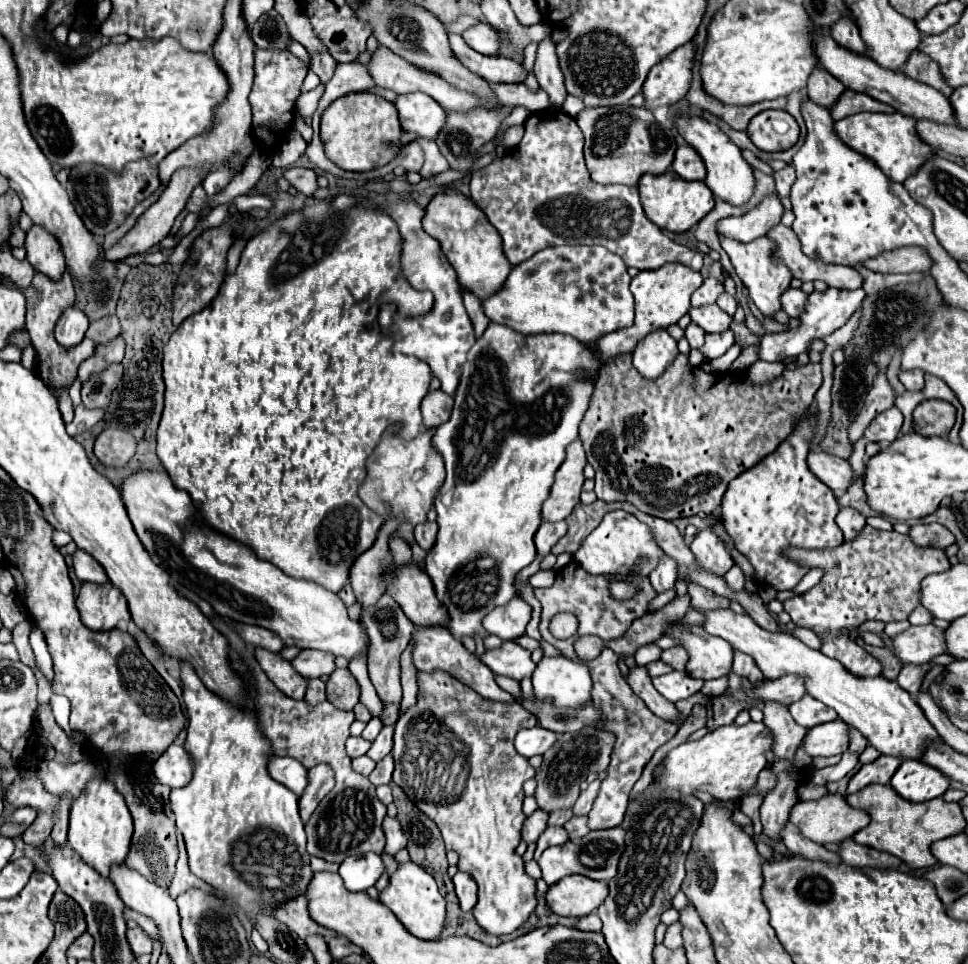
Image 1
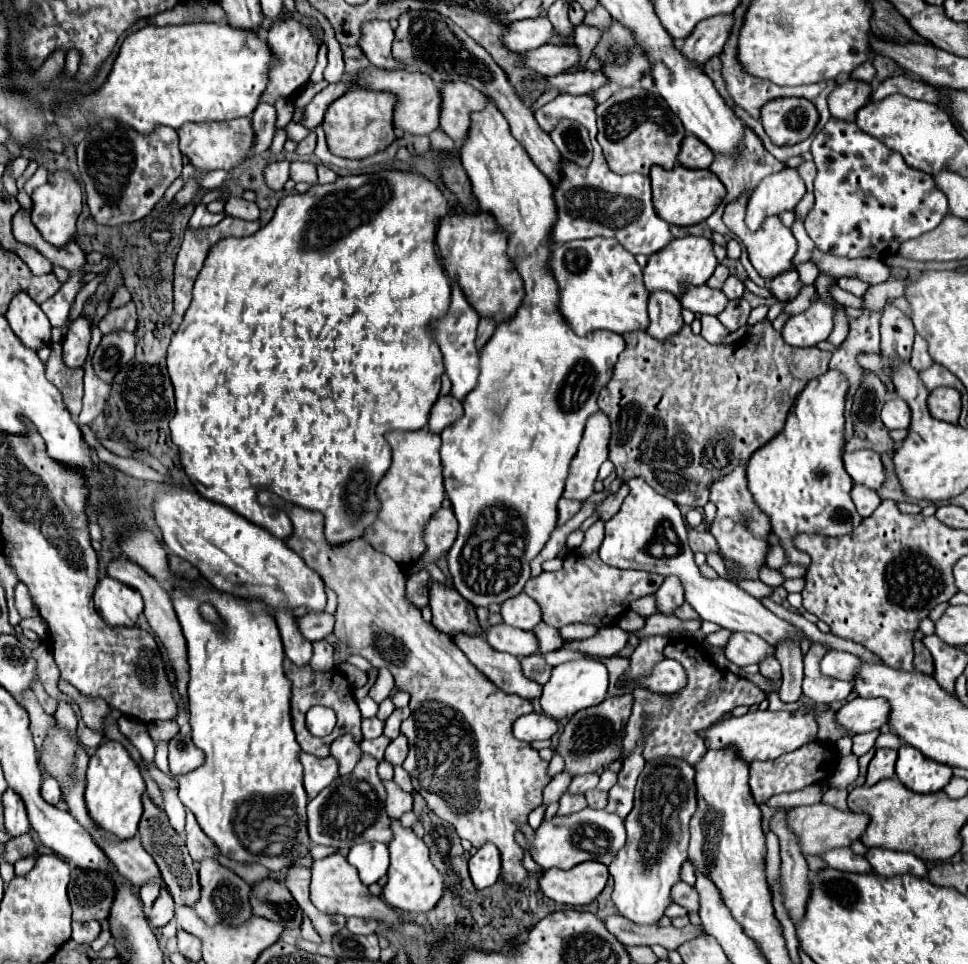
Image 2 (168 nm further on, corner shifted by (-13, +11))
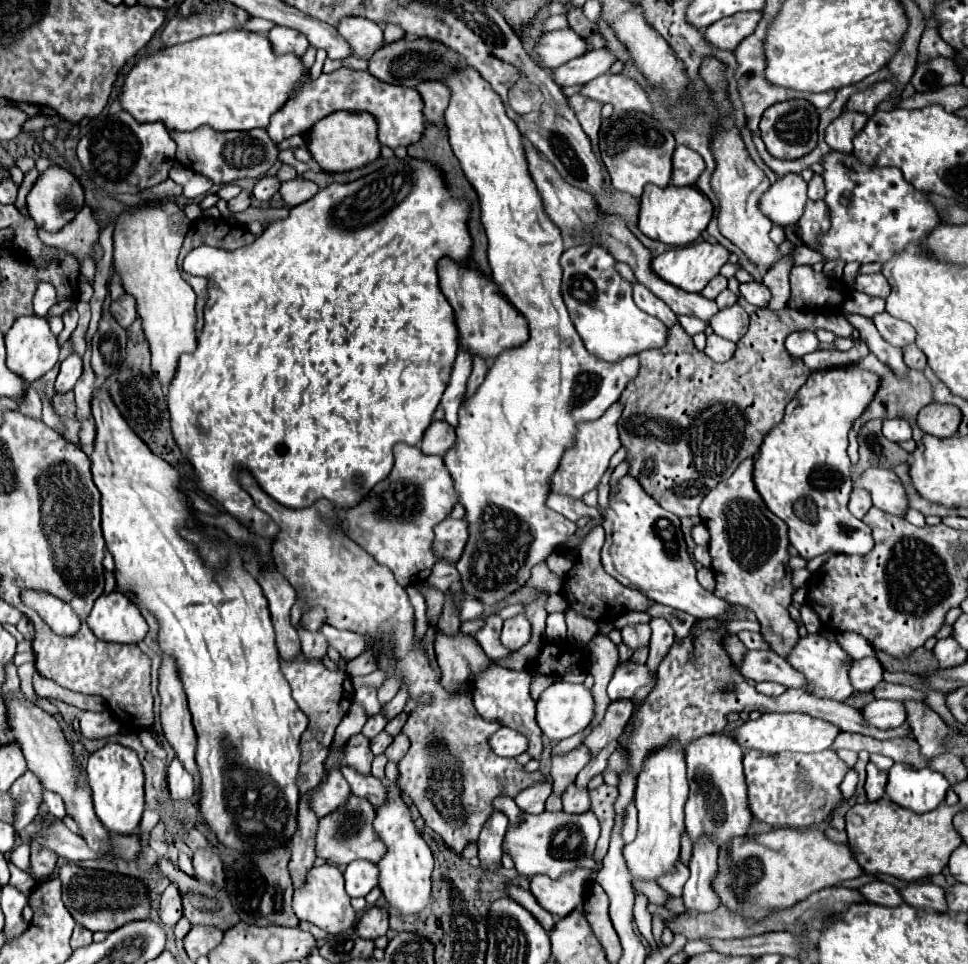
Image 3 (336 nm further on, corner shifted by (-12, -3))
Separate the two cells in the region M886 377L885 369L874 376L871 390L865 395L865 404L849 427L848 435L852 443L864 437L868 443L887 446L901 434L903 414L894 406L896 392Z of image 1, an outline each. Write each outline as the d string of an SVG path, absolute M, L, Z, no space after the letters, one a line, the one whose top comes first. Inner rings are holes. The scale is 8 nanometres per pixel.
M881 369L878 371L878 375L874 376L871 390L865 395L865 404L855 416L854 421L851 421L849 427L848 435L852 443L856 443L859 438L863 437L865 428L873 418L895 405L896 392L886 377L885 369Z
M897 406L881 412L865 428L863 437L868 443L877 442L882 446L890 445L901 434L903 414Z

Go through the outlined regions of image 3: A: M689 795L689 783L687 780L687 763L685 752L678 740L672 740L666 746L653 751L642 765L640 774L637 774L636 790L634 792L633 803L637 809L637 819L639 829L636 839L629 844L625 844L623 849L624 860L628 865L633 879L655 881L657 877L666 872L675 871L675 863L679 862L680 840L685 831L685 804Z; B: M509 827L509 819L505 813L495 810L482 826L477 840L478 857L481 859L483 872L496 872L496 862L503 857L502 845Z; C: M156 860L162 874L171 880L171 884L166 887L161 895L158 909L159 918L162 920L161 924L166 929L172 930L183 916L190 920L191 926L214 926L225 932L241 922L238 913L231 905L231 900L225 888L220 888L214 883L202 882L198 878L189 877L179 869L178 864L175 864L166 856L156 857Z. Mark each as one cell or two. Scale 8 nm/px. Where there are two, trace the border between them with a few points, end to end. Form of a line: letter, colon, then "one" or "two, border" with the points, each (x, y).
A: one
B: one
C: two, border (171, 883), (173, 882), (180, 892), (183, 915)

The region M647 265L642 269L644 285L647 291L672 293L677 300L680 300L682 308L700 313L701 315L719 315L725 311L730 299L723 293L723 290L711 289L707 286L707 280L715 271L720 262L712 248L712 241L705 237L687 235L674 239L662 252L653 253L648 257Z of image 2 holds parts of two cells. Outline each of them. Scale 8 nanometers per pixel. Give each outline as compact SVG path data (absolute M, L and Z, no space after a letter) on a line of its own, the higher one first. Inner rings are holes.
M687 235L674 239L662 252L653 253L648 257L647 265L642 269L644 285L647 291L672 293L677 300L685 293L686 286L699 287L707 284L707 280L720 262L712 248L712 241L705 237Z
M707 284L699 287L686 286L685 288L685 293L680 297L680 305L694 314L719 315L725 311L730 301L723 290L711 289Z

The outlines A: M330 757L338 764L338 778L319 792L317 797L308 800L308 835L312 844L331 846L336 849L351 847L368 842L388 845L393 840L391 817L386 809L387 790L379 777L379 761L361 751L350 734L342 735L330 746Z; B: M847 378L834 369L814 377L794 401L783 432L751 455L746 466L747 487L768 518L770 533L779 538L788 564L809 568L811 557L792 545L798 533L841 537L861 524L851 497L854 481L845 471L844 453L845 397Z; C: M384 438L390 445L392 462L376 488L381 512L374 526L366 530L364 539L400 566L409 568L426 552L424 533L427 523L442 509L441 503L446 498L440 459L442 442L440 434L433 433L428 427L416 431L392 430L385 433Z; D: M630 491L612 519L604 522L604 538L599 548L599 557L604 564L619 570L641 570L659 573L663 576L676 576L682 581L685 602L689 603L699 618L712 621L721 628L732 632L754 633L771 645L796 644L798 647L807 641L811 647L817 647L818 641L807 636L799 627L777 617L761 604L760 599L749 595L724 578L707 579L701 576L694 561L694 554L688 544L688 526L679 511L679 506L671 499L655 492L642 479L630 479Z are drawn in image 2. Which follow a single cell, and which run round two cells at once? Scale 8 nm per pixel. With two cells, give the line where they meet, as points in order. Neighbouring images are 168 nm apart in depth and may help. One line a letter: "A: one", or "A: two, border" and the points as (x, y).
A: two, border (361, 751), (353, 768), (345, 775), (339, 777)
B: one
C: one
D: one

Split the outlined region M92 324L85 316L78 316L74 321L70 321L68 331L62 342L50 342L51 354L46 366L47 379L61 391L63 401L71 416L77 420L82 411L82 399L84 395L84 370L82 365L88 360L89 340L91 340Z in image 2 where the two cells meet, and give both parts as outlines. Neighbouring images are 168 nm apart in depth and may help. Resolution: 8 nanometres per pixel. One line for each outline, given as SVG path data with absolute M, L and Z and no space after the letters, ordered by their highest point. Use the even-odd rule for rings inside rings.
M85 316L70 321L68 331L62 341L62 359L68 367L82 367L88 360L89 340L92 324Z
M50 342L51 354L46 366L47 379L61 391L63 401L71 416L77 420L82 411L84 395L84 370L82 367L71 368L62 359L62 342Z

